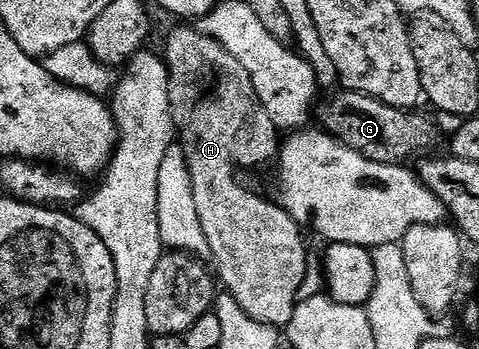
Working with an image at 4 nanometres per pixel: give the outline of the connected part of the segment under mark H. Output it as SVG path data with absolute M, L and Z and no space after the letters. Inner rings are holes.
M186 24L179 26L182 27L167 36L164 51L170 73L171 110L174 129L180 139L182 153L186 155L192 196L196 200L196 216L200 216L200 228L204 232L209 257L214 257L217 281L226 285L223 286L225 293L233 296L236 304L240 304L252 320L285 328L294 318L294 310L303 293L302 285L306 282L304 230L277 201L261 198L238 179L238 166L262 166L277 159L280 131L256 96L256 88L252 88L252 80L244 64L240 64L240 60L236 60L236 56L232 56L215 38L203 34L201 29L189 30Z

